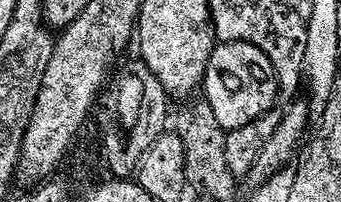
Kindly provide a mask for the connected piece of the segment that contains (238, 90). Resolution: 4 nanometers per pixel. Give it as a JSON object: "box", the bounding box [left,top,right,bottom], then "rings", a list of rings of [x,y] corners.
{"box":[204,42,280,132],"rings":[[[218,42],[215,45],[206,65],[205,90],[204,101],[212,108],[212,112],[216,112],[216,120],[227,132],[256,120],[268,110],[275,109],[276,103],[274,101],[280,98],[278,77],[274,75],[274,69],[268,60],[268,56],[264,56],[264,52],[260,52],[260,48],[256,48],[247,42]]]}

